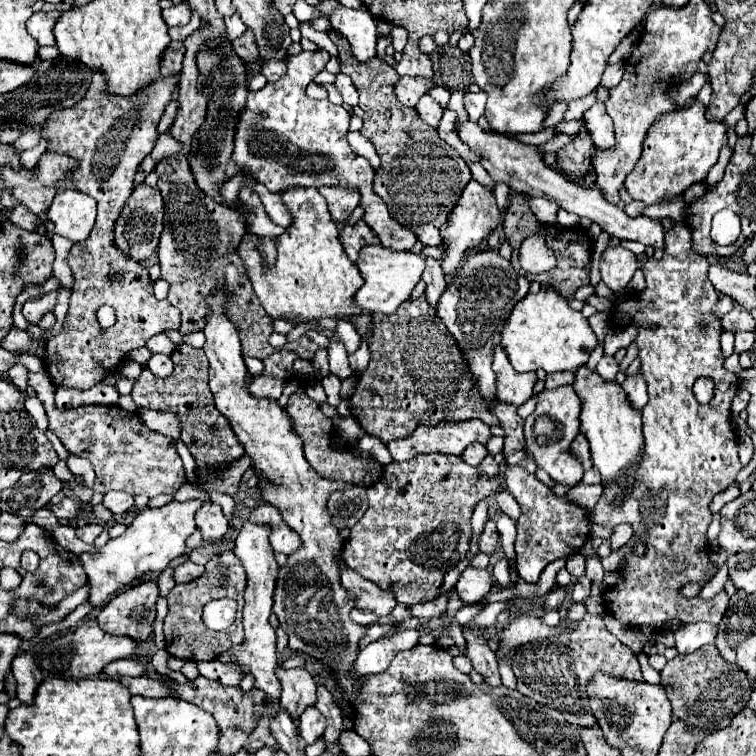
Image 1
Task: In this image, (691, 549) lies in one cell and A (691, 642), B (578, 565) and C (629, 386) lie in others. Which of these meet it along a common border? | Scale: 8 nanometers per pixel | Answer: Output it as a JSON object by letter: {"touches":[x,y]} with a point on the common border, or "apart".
{"A":{"touches":[701,621]},"B":"apart","C":{"touches":[647,388]}}

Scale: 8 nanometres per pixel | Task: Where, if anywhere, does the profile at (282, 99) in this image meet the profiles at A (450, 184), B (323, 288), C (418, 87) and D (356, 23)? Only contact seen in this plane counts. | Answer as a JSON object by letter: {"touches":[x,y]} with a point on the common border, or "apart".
{"A":{"touches":[388,209]},"B":{"touches":[300,187]},"C":"apart","D":"apart"}

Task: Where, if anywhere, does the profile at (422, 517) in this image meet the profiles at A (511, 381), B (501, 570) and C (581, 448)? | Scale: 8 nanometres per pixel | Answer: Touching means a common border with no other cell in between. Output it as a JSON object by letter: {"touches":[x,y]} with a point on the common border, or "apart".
{"A":"apart","B":"apart","C":"apart"}

